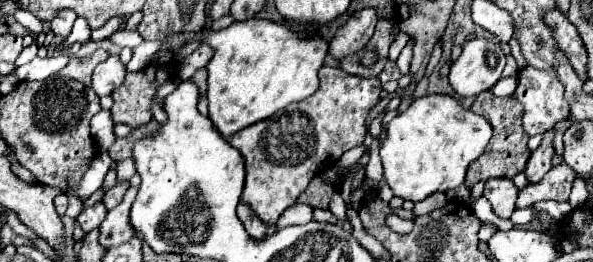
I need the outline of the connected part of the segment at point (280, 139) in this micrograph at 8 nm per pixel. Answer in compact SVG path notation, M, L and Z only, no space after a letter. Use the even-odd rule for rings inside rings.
M323 66L319 70L319 80L319 90L305 102L287 106L273 114L273 118L239 130L229 140L245 158L247 178L241 202L249 206L261 222L269 224L269 232L265 232L265 236L275 232L277 218L285 208L295 204L297 196L305 192L313 176L333 166L353 146L363 144L363 136L367 132L365 120L369 110L379 102L379 78L359 78L343 72L341 68Z

